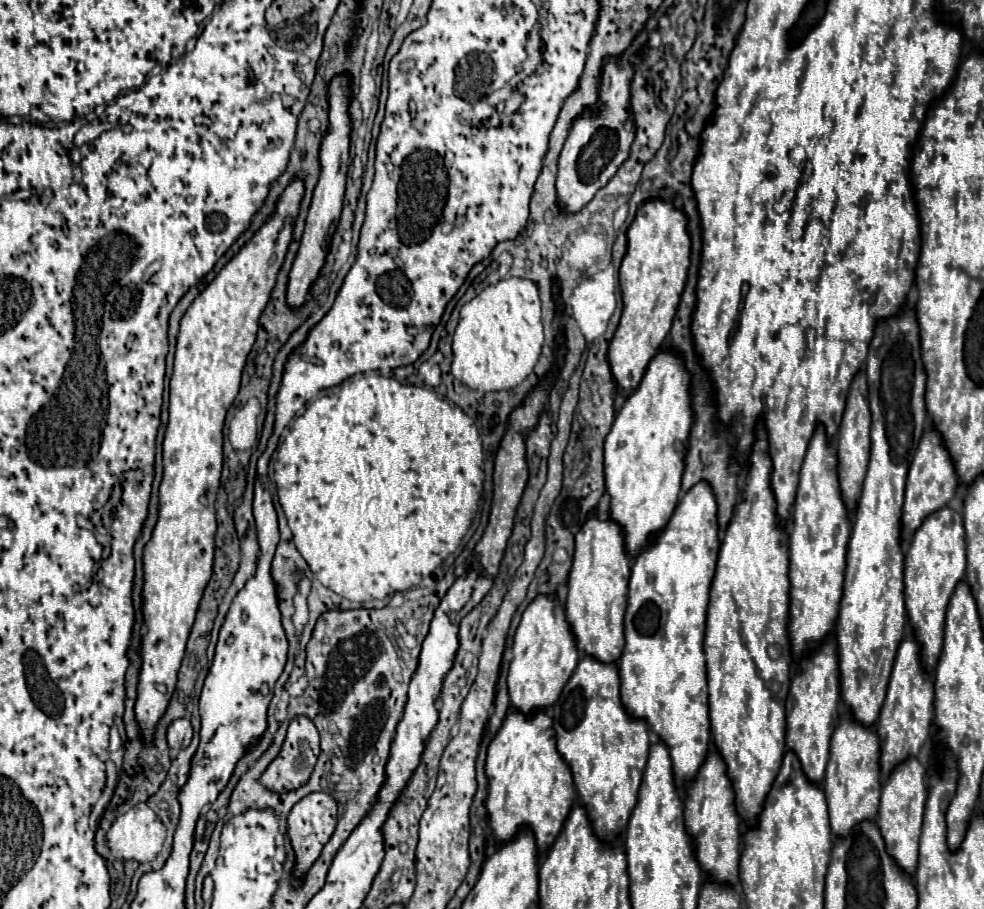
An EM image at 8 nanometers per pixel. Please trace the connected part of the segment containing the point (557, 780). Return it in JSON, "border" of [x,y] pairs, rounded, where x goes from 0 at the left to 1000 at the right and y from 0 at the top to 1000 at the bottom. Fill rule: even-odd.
{"border":[[[520,779],[514,785],[508,803],[496,818],[494,854],[494,889],[498,893],[498,909],[504,924],[514,926],[522,922],[526,911],[537,909],[545,920],[549,937],[555,937],[555,933],[559,933],[559,924],[567,920],[567,911],[571,911],[571,902],[575,902],[579,884],[585,880],[579,843],[565,825],[565,805],[555,781],[533,785]]]}

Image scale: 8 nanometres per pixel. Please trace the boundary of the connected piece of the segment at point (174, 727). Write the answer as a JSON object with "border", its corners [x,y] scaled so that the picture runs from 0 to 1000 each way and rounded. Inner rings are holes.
{"border":[[[181,790],[171,799],[169,814],[171,814],[173,823],[183,825],[193,818],[193,812],[195,812],[195,799],[193,799],[191,790]]]}

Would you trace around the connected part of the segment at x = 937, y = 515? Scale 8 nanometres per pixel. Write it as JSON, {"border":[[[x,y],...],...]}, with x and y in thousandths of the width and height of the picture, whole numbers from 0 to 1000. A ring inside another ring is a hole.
{"border":[[[959,557],[935,576],[935,581],[927,587],[927,594],[921,603],[921,627],[919,627],[919,656],[923,671],[923,686],[933,691],[933,704],[941,708],[941,730],[945,735],[951,733],[953,719],[957,715],[959,704],[959,678],[963,660],[976,638],[982,631],[982,596],[980,596],[980,579],[978,565]]]}

